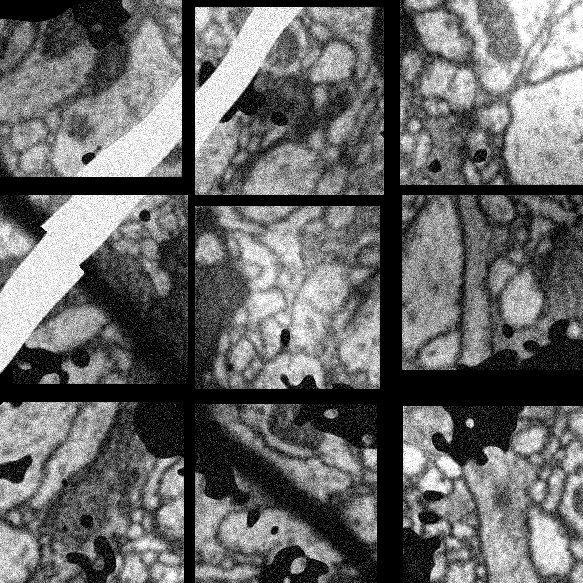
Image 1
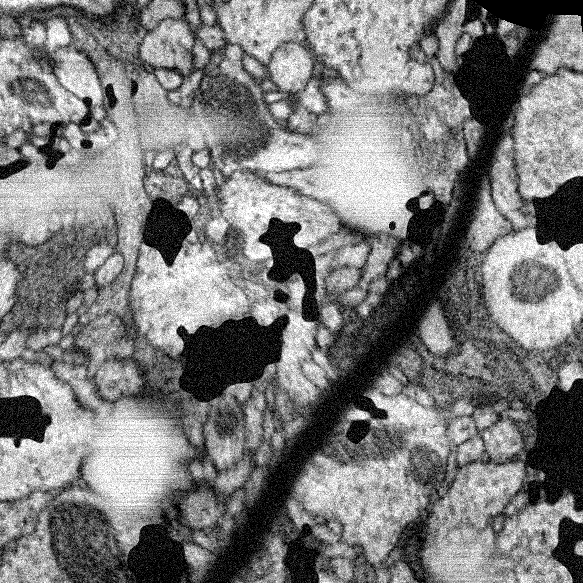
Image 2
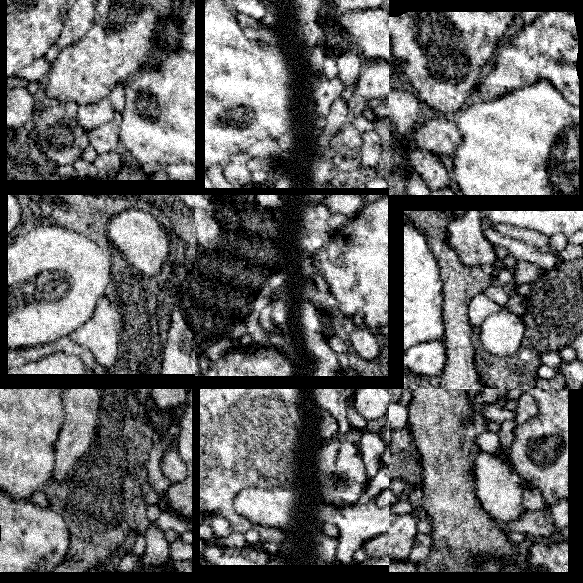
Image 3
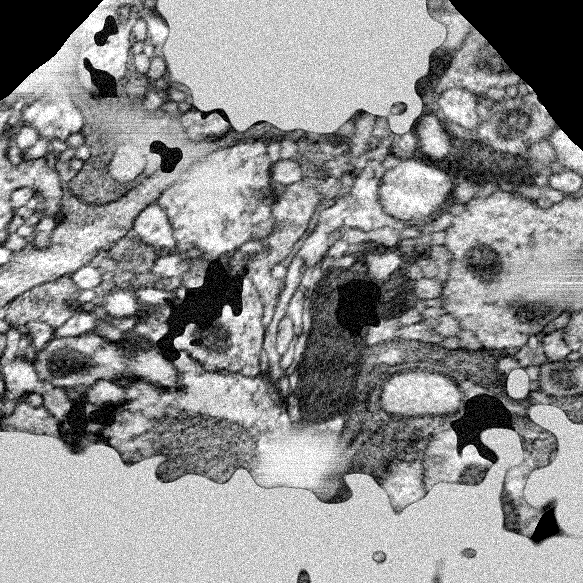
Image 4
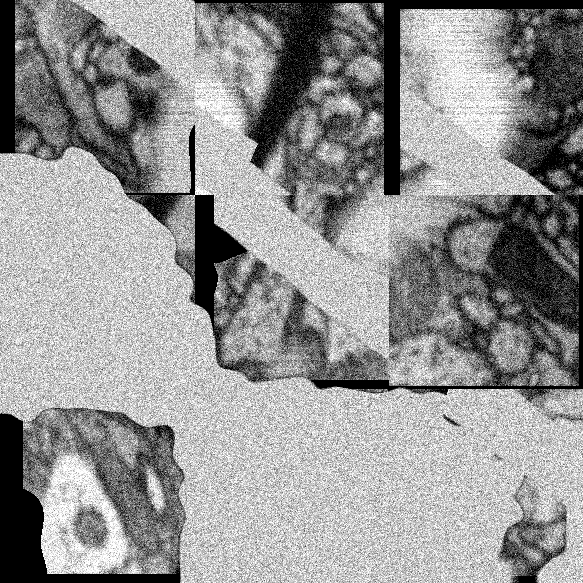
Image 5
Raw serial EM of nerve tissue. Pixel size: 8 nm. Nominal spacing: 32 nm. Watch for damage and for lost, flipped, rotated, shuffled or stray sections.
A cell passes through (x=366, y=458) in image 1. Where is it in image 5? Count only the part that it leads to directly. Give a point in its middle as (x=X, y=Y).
(x=553, y=225)

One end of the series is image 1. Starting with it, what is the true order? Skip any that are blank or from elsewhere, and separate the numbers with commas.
1, 3, 4, 2, 5

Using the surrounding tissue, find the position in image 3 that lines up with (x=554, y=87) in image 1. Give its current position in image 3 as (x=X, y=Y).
(x=508, y=108)

